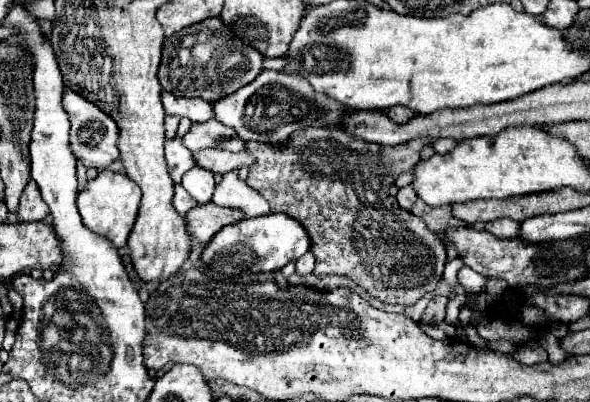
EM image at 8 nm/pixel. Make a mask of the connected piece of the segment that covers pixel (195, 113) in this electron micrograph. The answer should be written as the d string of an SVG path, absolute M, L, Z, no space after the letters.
M162 93L162 105L168 115L186 117L192 123L204 123L208 119L214 119L212 103L204 99L186 99L186 97L174 97L168 93Z

